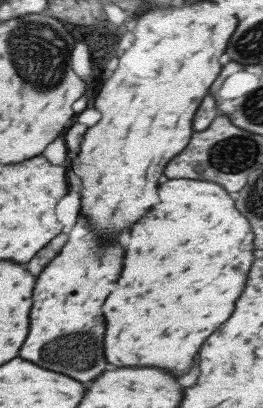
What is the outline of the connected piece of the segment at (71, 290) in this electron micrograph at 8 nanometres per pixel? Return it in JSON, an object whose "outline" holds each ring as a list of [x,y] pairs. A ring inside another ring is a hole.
{"outline":[[[78,217],[74,229],[68,235],[66,245],[54,259],[42,269],[32,287],[32,309],[26,341],[22,343],[18,357],[26,359],[46,371],[64,373],[80,383],[92,381],[104,371],[102,335],[104,319],[100,305],[112,291],[114,281],[120,275],[122,251],[114,243],[110,247],[98,247],[94,235],[82,217]]]}

